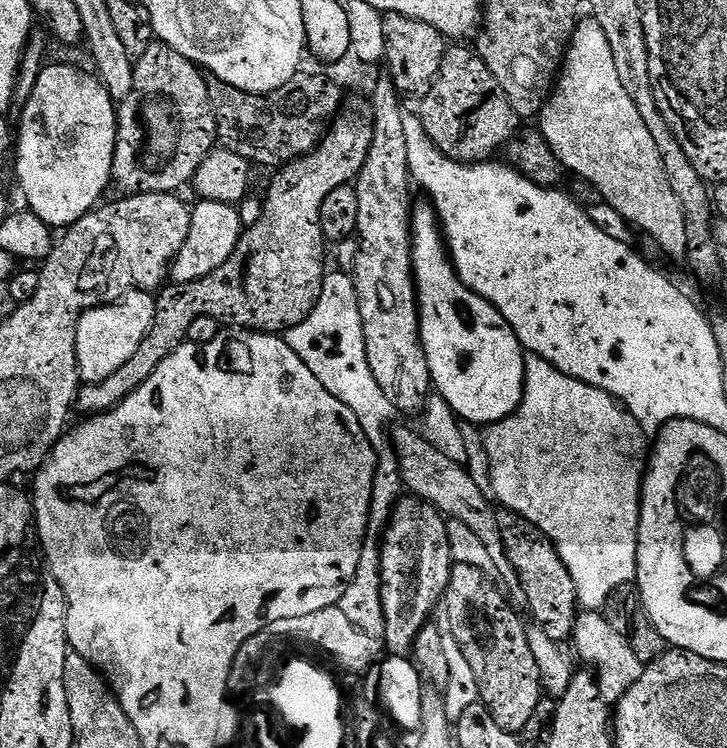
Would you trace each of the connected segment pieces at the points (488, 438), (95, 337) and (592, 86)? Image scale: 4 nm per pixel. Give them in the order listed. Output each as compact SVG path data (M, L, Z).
M531 354L524 357L524 400L504 420L489 424L483 429L484 444L482 451L488 462L488 473L492 475L491 495L501 500L503 507L510 512L517 512L526 518L543 536L552 541L558 550L570 578L574 578L576 593L580 599L579 607L589 612L598 612L608 603L608 599L620 588L631 585L636 579L636 551L638 550L638 530L640 529L640 494L644 490L644 473L650 459L650 444L644 441L646 429L625 410L623 404L613 396L590 386L581 380L562 374L550 362Z
M131 291L124 295L122 302L103 304L80 316L76 327L76 365L80 379L86 384L97 384L114 370L126 366L134 358L134 350L142 346L142 338L148 336L156 313L156 296L151 292Z
M585 18L577 23L552 95L544 103L538 123L539 132L544 135L564 169L585 180L600 195L599 199L613 207L633 229L641 228L646 235L652 236L653 242L666 255L680 261L687 257L684 211L678 198L674 198L674 190L670 190L670 182L666 182L666 170L662 170L662 158L658 154L658 146L654 146L654 138L650 138L650 130L646 130L646 122L642 122L634 102L630 102L630 94L626 94L622 82L618 82L610 42L606 42L606 34L602 34L602 26L598 26L596 20Z

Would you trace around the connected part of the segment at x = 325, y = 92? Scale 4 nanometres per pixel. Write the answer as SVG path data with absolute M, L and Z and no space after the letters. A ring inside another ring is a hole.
M297 72L279 92L243 92L221 80L209 79L208 93L216 115L219 147L267 170L279 170L311 152L341 111L340 103L346 92L336 80L328 76L307 76L306 72Z

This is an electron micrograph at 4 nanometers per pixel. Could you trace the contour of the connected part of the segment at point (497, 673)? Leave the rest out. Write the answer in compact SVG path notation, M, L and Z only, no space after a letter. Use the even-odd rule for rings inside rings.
M453 563L450 582L444 591L442 612L448 615L449 635L452 634L465 662L468 663L468 668L476 679L476 688L480 691L479 699L490 710L494 722L498 722L504 732L523 732L542 699L542 687L538 663L534 660L527 641L528 628L523 624L519 611L514 608L501 585L493 577L478 571L474 566Z

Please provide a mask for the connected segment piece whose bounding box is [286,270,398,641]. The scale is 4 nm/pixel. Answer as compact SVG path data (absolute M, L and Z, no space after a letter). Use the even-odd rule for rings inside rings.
M332 270L322 282L322 294L318 294L318 302L314 310L298 326L288 329L286 339L290 350L310 366L314 378L343 402L354 410L354 418L358 418L358 426L372 443L376 452L379 472L379 486L372 490L372 501L368 507L368 529L362 546L362 558L358 558L358 570L340 599L338 607L346 615L349 622L366 635L383 641L385 636L385 614L381 602L380 546L384 529L392 517L392 509L398 503L395 484L398 484L396 458L390 443L390 425L393 423L394 405L386 398L384 388L375 380L375 374L367 361L366 338L362 330L362 317L358 310L358 297L355 293L355 282L347 272Z

